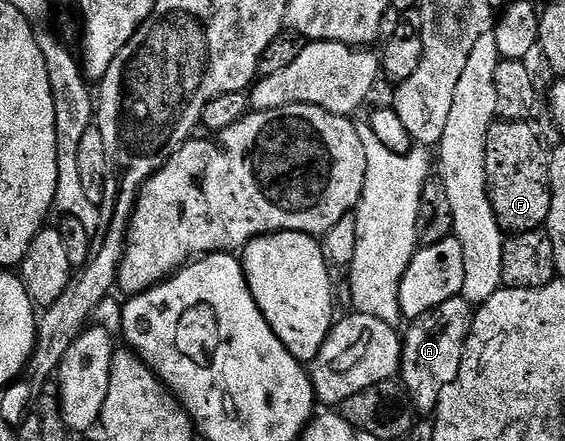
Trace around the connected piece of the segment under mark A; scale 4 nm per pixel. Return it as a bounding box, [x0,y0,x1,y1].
[399,297,474,415]

